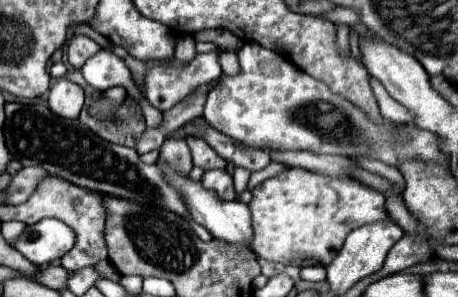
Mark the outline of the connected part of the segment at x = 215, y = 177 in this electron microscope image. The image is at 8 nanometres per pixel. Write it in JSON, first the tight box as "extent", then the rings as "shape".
{"extent":[202,171,234,201],"shape":[[[206,171],[202,177],[202,187],[214,191],[222,201],[234,199],[234,187],[232,177],[226,171]]]}

